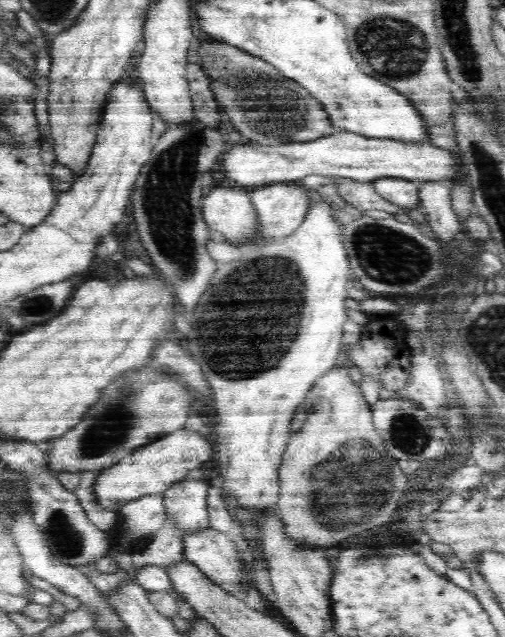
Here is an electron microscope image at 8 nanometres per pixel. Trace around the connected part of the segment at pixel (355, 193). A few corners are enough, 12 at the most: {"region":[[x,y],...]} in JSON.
{"region":[[333,177],[347,204],[365,211],[407,214],[375,191],[372,182]]}

